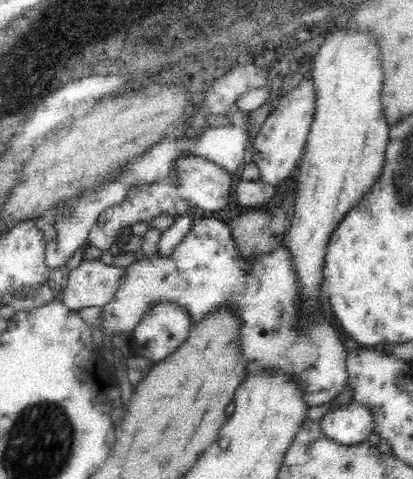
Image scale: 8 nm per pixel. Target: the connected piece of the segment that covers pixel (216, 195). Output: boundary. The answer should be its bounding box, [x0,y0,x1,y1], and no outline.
[172,155,232,215]

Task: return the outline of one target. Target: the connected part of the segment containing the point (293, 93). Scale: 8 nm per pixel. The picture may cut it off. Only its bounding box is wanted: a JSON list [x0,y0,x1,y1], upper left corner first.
[253,80,314,187]

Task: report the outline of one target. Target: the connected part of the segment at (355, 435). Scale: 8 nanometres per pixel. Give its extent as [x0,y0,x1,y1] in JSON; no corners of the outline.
[320,401,374,446]

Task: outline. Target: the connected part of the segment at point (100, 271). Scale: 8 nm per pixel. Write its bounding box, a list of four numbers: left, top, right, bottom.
[61,260,124,311]

